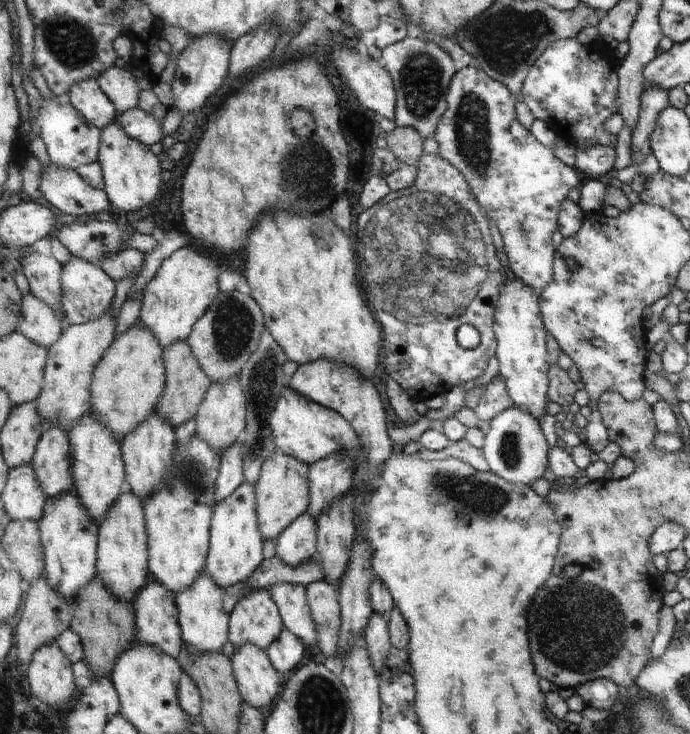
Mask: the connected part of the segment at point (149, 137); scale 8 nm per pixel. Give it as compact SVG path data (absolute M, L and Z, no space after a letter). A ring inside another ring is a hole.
M141 108L120 113L116 117L116 121L123 126L127 136L139 140L145 146L153 146L153 144L163 143L165 140L162 122Z

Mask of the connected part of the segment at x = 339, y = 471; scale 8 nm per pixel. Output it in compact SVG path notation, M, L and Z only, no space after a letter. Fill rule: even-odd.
M337 452L325 460L309 465L309 509L317 520L325 508L353 491L353 456Z

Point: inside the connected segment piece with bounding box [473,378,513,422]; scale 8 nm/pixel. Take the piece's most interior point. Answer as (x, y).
(493, 399)

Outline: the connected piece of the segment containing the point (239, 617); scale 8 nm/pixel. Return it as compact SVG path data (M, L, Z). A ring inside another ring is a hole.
M249 586L230 615L230 642L236 650L249 641L265 649L280 638L284 620L269 589Z

